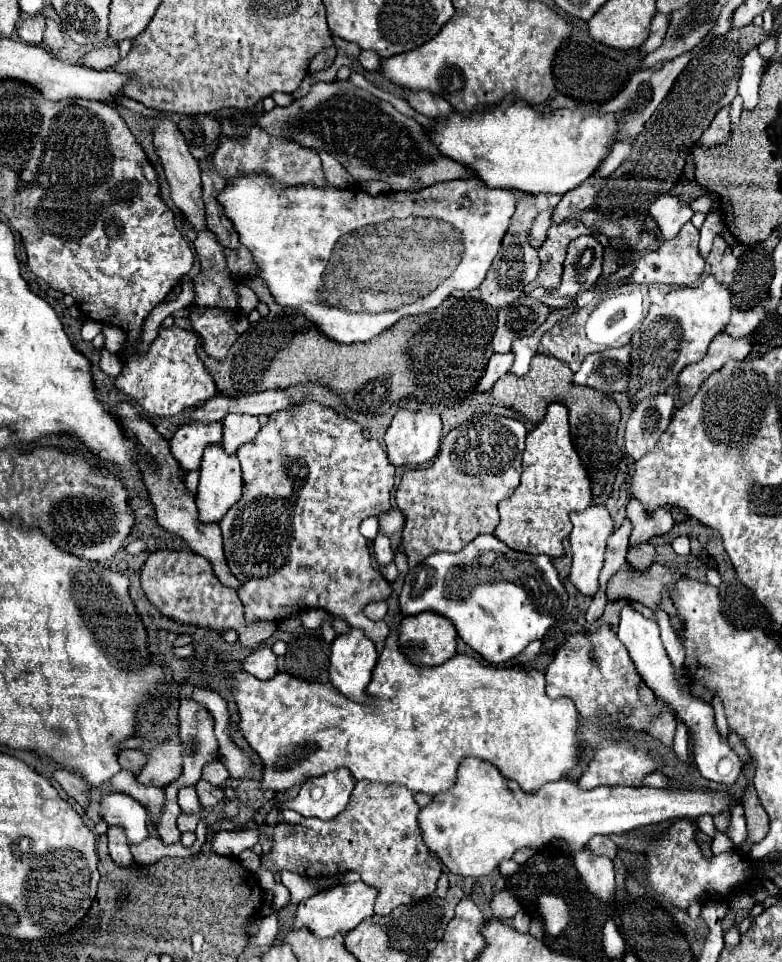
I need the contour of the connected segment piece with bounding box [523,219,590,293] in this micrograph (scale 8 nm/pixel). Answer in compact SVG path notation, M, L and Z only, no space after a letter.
M578 219L552 225L546 241L538 249L540 263L542 263L541 272L532 283L524 287L523 291L529 293L537 287L556 289L560 285L568 243L578 235L588 235L588 233L590 229L586 229Z

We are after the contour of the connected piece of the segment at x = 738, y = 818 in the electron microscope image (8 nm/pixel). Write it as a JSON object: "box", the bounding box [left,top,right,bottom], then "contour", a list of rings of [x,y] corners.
{"box":[727,805,748,844],"contour":[[[734,805],[731,812],[727,836],[734,844],[740,844],[746,840],[748,835],[743,805]]]}

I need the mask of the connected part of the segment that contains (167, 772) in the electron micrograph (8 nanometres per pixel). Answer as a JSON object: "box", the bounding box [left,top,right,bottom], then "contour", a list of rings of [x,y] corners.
{"box":[140,735,182,787],"contour":[[[172,735],[168,741],[158,745],[150,753],[150,763],[141,770],[140,784],[162,787],[178,779],[182,773],[182,753],[180,737]]]}

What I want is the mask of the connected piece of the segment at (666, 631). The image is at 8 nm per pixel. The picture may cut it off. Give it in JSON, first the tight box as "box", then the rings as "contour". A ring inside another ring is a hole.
{"box":[654,609,685,673],"contour":[[[661,609],[654,611],[654,615],[659,625],[660,637],[668,656],[670,657],[676,671],[678,671],[678,673],[682,673],[685,650],[671,627],[669,616]]]}

